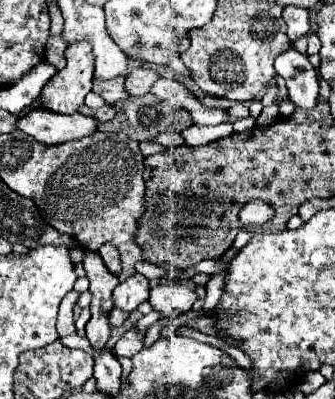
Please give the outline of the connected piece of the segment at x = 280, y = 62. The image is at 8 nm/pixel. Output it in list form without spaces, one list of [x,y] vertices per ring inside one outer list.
[[[286,48],[274,60],[276,72],[286,80],[290,100],[300,108],[312,108],[318,98],[318,74],[312,68],[308,56],[296,48]]]

